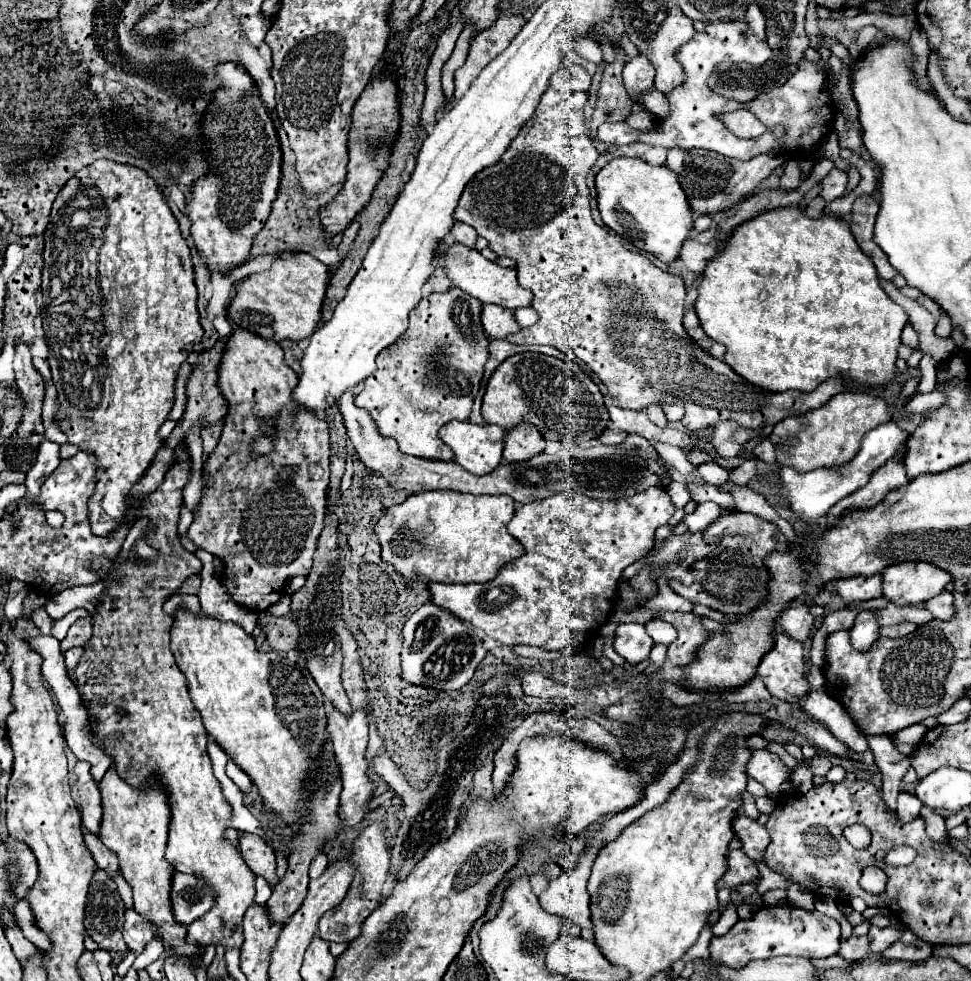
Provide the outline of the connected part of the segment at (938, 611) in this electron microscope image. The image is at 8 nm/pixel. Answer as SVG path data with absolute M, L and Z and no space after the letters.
M942 591L938 597L932 597L926 605L926 609L930 609L934 613L936 619L940 621L950 621L954 617L954 595L950 591Z

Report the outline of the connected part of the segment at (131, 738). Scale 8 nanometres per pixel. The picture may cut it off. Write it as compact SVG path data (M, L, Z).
M182 447L160 489L144 499L138 513L138 517L150 517L150 525L158 521L154 545L166 553L166 565L162 569L154 569L154 565L150 569L134 569L134 565L126 565L124 561L118 567L112 579L122 577L122 585L114 589L116 599L102 601L92 615L92 639L84 645L84 655L72 679L80 689L82 701L90 705L88 717L96 733L96 743L104 743L118 775L134 787L142 787L152 775L158 775L168 787L172 821L166 859L176 871L204 881L216 895L212 909L186 927L186 943L196 943L202 949L208 945L240 949L244 943L240 921L244 911L254 903L254 873L240 857L236 845L226 839L232 807L212 773L202 717L190 699L186 675L170 651L172 617L162 611L164 601L182 581L202 569L200 559L182 547L176 531L188 469L188 451Z

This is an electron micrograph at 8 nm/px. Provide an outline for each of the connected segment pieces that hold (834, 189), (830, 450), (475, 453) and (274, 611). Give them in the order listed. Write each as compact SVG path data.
M832 169L826 179L822 181L822 193L820 197L824 197L824 201L832 201L840 195L846 193L846 185L848 185L848 177L844 171L840 169Z
M842 391L834 395L822 409L780 421L770 439L778 449L778 465L796 465L796 469L806 471L850 461L850 457L858 453L864 435L888 421L888 403L882 397L870 391Z
M448 421L438 437L454 451L454 461L474 475L486 475L502 459L504 429L498 425Z
M282 594L277 603L268 608L268 612L273 616L280 617L290 612L291 597L288 594Z

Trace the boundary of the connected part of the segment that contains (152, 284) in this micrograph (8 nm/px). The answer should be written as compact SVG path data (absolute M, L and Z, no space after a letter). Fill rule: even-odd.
M98 159L92 165L80 169L58 193L54 205L50 223L44 231L44 271L42 271L42 325L44 325L44 337L48 345L48 365L52 369L52 381L58 389L58 401L60 411L56 413L60 429L68 435L68 443L78 445L82 451L90 451L98 457L100 469L96 475L96 491L90 497L90 523L92 531L96 535L106 535L118 525L122 525L126 515L126 495L130 487L142 477L142 473L148 469L154 453L162 445L162 439L158 437L158 427L168 419L168 413L174 403L174 379L178 373L178 365L186 361L186 357L194 351L192 347L202 339L202 327L198 323L198 311L196 311L196 287L194 287L194 265L188 241L182 237L178 229L178 221L172 215L160 187L156 181L140 167L136 165L122 165L110 159Z

